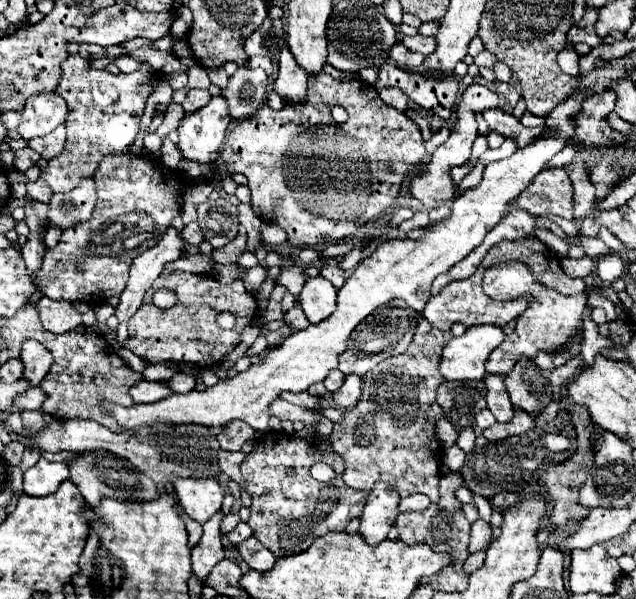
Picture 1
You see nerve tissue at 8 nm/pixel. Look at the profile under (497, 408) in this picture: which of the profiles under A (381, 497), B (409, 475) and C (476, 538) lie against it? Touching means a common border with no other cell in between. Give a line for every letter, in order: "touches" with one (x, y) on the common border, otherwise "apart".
A: apart
B: apart
C: apart

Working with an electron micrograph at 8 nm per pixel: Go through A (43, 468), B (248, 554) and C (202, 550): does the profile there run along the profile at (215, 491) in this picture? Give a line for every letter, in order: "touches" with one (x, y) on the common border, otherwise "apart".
A: apart
B: apart
C: touches (210, 517)

